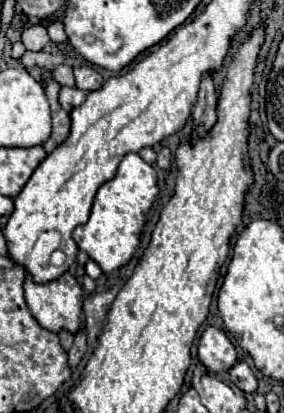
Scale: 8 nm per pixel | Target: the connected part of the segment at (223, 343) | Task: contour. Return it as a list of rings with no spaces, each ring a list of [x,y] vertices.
[[[208,327],[198,343],[198,359],[206,365],[206,369],[224,373],[236,363],[236,349],[224,331]]]

